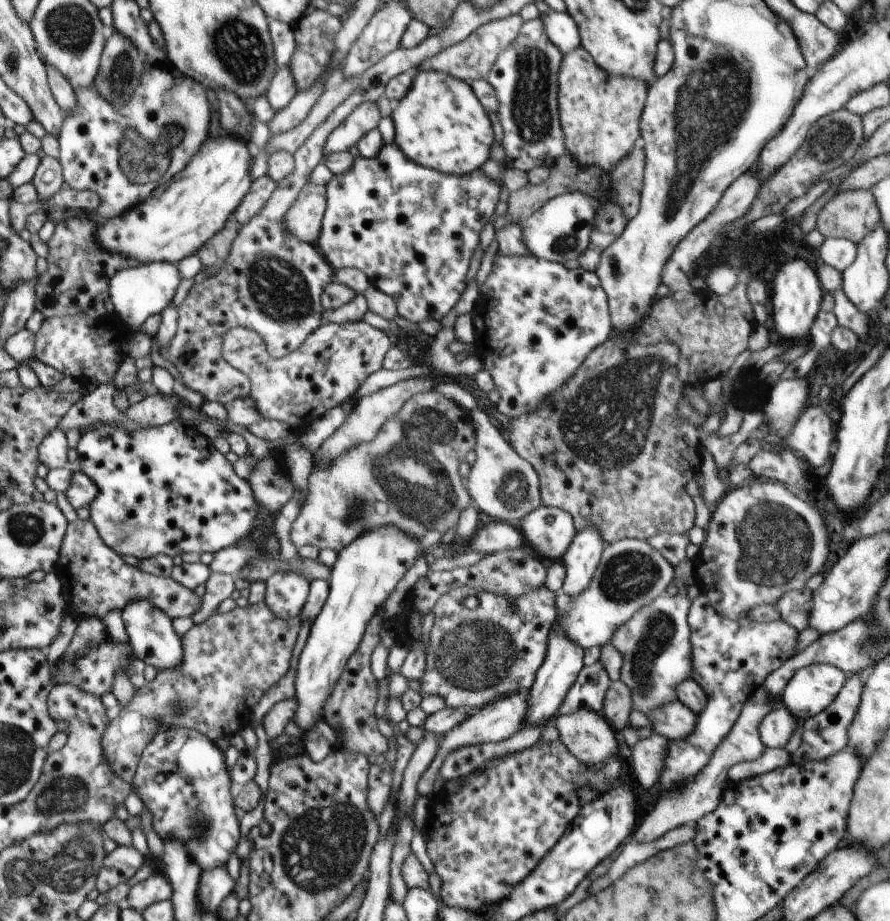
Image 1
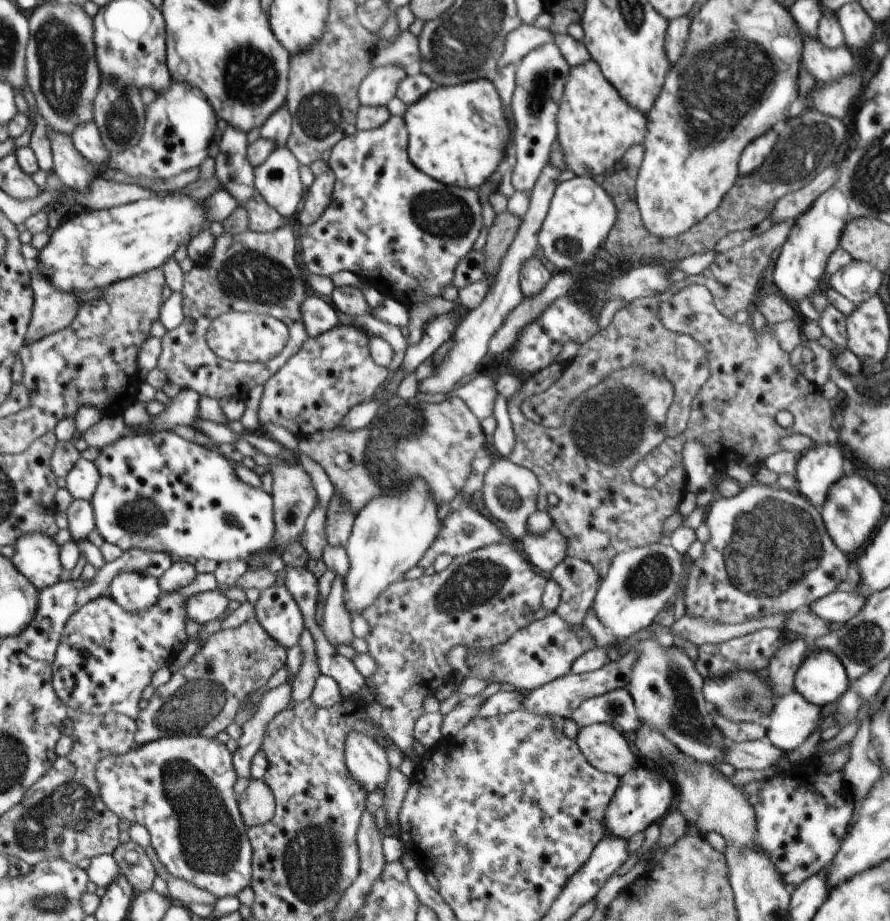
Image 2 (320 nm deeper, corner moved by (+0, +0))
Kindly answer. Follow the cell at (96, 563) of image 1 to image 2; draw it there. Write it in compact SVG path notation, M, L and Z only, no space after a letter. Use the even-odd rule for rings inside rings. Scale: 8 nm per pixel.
M221 590L206 591L187 600L187 618L205 625L210 620L221 619L228 609L230 599Z

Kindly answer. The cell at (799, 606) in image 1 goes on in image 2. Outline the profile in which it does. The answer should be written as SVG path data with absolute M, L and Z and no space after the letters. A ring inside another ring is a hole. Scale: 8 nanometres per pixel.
M834 591L828 596L814 601L806 610L817 614L822 620L829 623L848 622L854 618L867 601L867 598L860 593Z

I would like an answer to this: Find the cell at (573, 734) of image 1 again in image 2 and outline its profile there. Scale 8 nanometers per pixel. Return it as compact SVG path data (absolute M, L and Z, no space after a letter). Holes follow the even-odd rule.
M596 723L582 727L575 741L585 759L600 772L621 777L638 765L631 740L614 724Z

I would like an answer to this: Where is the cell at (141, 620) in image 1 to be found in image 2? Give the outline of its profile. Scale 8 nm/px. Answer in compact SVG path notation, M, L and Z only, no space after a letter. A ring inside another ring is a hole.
M121 572L111 580L108 596L124 610L135 613L154 606L162 594L155 576Z

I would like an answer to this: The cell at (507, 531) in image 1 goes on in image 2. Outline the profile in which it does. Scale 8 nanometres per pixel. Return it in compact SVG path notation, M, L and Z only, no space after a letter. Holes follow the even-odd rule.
M462 506L460 509L448 513L441 523L441 528L437 534L436 540L430 548L424 553L424 556L418 561L417 566L430 572L434 561L440 555L450 555L453 558L464 556L469 552L479 548L500 543L504 540L502 532L492 520L476 511L474 506Z

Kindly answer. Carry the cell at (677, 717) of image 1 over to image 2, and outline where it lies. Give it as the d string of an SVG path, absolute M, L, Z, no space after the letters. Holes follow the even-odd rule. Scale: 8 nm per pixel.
M767 738L745 743L734 743L725 749L723 759L732 764L736 770L768 770L774 766L786 752L774 746Z

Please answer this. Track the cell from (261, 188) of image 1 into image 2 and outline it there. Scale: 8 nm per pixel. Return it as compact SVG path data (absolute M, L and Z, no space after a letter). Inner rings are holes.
M258 192L243 207L247 210L251 231L269 233L286 224L287 220Z

